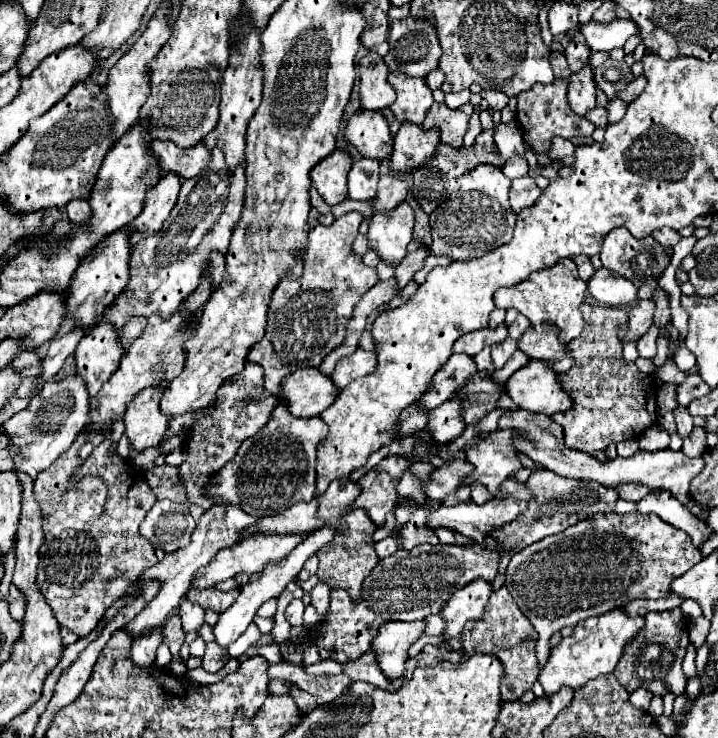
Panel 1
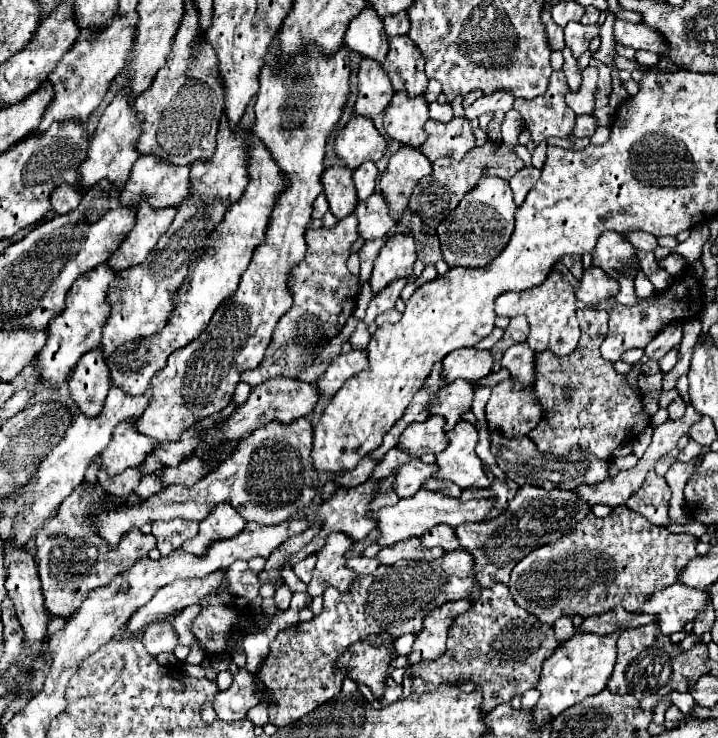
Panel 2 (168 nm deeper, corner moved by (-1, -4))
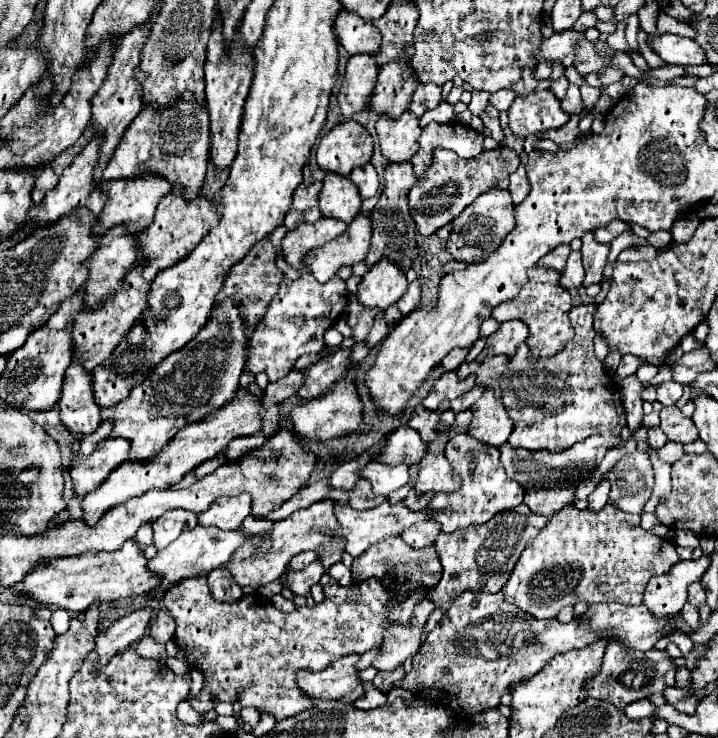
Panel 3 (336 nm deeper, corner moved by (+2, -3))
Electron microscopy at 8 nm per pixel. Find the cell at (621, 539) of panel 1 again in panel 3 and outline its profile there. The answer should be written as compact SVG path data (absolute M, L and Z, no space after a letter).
M607 504L597 514L565 506L527 542L501 592L509 604L515 604L537 620L555 618L563 606L577 602L621 602L637 606L643 602L647 582L657 574L665 574L677 562L675 544L643 530L639 526L639 514L627 514L613 504Z

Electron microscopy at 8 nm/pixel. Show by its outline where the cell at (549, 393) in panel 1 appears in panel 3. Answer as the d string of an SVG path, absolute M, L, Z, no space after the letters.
M485 390L483 396L471 406L473 418L467 434L489 446L501 446L511 432L511 418L507 416L503 402L493 396L493 390Z

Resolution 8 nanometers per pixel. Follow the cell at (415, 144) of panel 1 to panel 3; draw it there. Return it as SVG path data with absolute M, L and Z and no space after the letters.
M403 162L403 164L389 164L385 168L385 188L379 196L379 202L375 204L373 212L371 212L371 248L369 254L365 258L367 268L375 266L383 256L387 256L389 260L393 260L401 272L409 272L413 260L417 258L417 242L415 242L415 220L409 212L407 206L407 192L411 190L411 186L417 182L417 178L413 176L413 166L411 162Z

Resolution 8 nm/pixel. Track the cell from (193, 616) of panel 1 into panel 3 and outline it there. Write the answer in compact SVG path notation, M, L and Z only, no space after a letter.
M329 574L321 578L321 586L325 592L325 600L321 604L315 604L313 608L295 608L291 614L277 610L271 600L261 594L247 594L233 604L217 602L209 594L205 576L189 578L173 586L165 594L163 604L177 620L175 644L185 654L189 666L201 670L205 678L203 690L197 696L187 696L191 706L199 714L205 714L213 710L213 702L241 702L241 706L255 706L261 712L273 714L275 720L285 720L303 710L309 710L315 700L307 700L303 692L295 688L295 672L299 672L299 668L327 668L327 664L335 662L339 656L363 654L371 648L377 648L379 636L383 636L385 628L389 628L391 622L407 626L413 604L419 604L423 598L427 598L427 592L421 592L419 596L407 596L403 602L391 602L389 592L377 580L367 580L367 584L353 584L343 588L333 580L329 582Z

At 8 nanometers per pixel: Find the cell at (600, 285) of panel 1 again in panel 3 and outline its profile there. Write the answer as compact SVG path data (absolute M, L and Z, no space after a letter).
M571 252L567 258L565 268L561 270L561 280L559 284L563 284L563 288L579 288L583 282L585 270L583 270L583 262L581 262L581 252Z

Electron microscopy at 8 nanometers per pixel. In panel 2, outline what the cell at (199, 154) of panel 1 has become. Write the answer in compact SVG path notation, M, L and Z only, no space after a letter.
M140 155L132 167L130 179L126 181L126 185L122 189L122 201L124 201L124 205L132 205L132 203L140 203L140 199L146 199L146 201L150 201L150 205L156 205L156 209L158 209L158 207L166 207L166 205L180 205L180 201L190 197L190 189L192 189L190 165L180 167L180 165L164 163L164 161L160 161L160 157L154 157L154 155Z

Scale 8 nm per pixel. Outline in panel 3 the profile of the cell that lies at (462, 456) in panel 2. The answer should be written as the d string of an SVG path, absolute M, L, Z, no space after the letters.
M449 426L437 436L435 442L427 444L427 454L419 462L419 474L417 482L413 484L413 490L417 494L425 492L451 492L459 488L459 480L451 476L451 466L447 464L447 458L443 456L443 448L449 440Z

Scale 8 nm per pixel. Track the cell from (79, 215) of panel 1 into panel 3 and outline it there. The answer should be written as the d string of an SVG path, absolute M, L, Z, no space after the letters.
M41 168L39 172L35 172L35 186L33 186L33 192L31 192L31 200L35 202L35 204L41 204L41 200L43 200L43 196L51 190L51 188L55 188L55 184L57 184L57 174L51 170L51 168Z

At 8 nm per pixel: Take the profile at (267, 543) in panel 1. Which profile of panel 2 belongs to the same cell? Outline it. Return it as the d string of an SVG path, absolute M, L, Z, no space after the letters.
M218 569L202 579L178 579L172 585L158 589L152 601L138 609L138 613L134 613L134 617L128 621L128 633L138 633L142 627L154 621L162 621L188 605L204 601L206 595L220 587L222 577L224 569Z

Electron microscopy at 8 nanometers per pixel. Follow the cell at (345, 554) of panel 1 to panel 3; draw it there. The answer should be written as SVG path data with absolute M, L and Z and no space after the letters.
M319 560L311 562L307 568L303 570L291 570L287 566L287 570L283 572L283 586L289 588L293 594L301 594L301 596L307 596L311 586L317 584L321 580L321 576L325 574L323 566Z

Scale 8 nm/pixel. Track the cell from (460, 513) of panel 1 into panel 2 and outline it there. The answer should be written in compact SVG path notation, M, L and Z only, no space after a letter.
M420 489L414 497L410 499L400 499L396 505L392 507L382 507L376 513L370 513L374 519L378 519L378 529L380 529L380 539L378 545L388 547L394 545L402 539L408 537L422 537L428 529L432 529L434 525L446 523L452 527L458 527L462 523L476 523L476 521L484 521L486 515L490 513L490 509L494 507L494 499L472 499L472 501L460 501L454 497L446 497L442 493L436 491L428 491L428 489Z

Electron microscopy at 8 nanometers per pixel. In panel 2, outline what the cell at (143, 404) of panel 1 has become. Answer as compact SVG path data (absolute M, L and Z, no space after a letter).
M132 417L130 421L122 421L118 429L114 429L110 445L100 455L102 467L110 475L118 475L128 467L140 467L146 455L156 447L156 441L152 437L136 431L136 421L136 417Z

